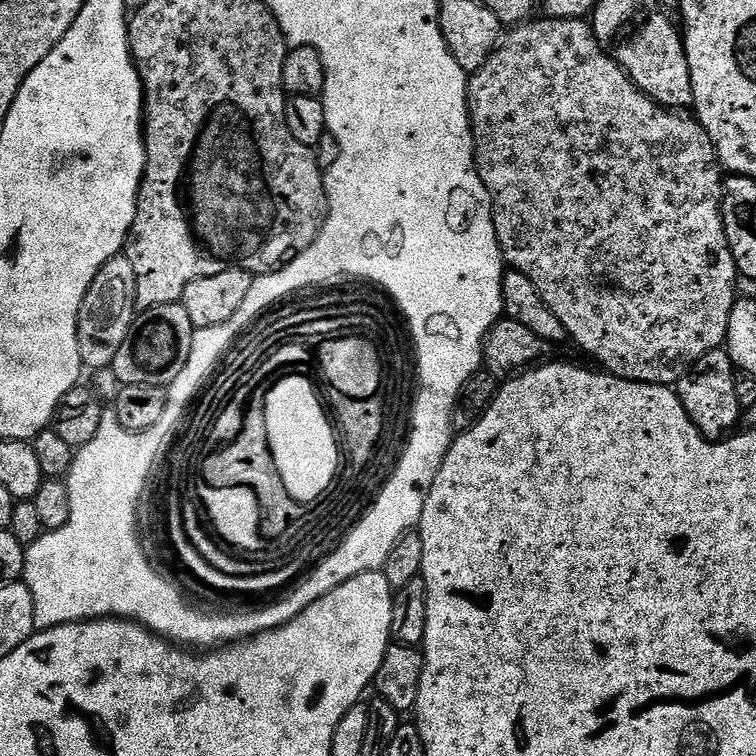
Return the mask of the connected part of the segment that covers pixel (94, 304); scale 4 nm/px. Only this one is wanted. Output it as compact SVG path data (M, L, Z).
M121 254L110 258L102 270L90 282L90 290L86 290L86 298L78 314L78 350L80 363L85 369L111 369L118 350L122 350L122 342L130 334L132 324L138 315L136 303L136 275L134 266L130 266L127 255Z

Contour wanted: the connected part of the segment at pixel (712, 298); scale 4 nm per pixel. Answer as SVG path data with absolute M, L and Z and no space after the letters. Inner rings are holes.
M533 18L523 24L517 24L511 29L512 32L503 37L500 43L492 49L492 56L477 72L471 73L468 82L468 116L472 120L472 145L476 147L476 169L486 186L488 195L492 198L492 221L496 237L500 243L500 253L504 255L505 261L515 271L526 274L528 281L536 288L536 293L544 299L546 306L558 314L558 322L568 332L568 340L576 343L588 356L597 360L601 369L607 370L613 376L620 376L624 380L633 380L643 384L662 384L675 386L679 380L688 373L690 366L715 348L724 348L728 339L728 327L730 326L730 314L736 305L738 293L736 293L736 280L738 273L734 266L734 254L730 254L730 242L726 242L726 230L724 229L724 181L720 161L716 159L716 147L706 134L706 130L700 125L699 120L688 114L681 114L679 111L663 108L661 104L655 104L648 95L638 87L632 79L622 70L622 66L613 56L598 42L591 23L587 19L578 20L554 20L551 18Z

